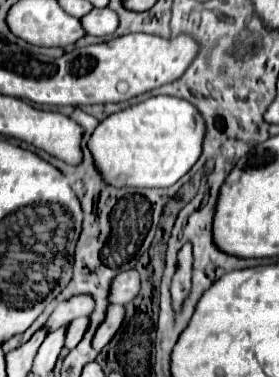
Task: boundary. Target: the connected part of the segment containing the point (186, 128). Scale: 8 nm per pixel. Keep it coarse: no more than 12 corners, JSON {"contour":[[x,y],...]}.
{"contour":[[152,96],[88,148],[114,188],[168,188],[200,158],[204,120]]}

